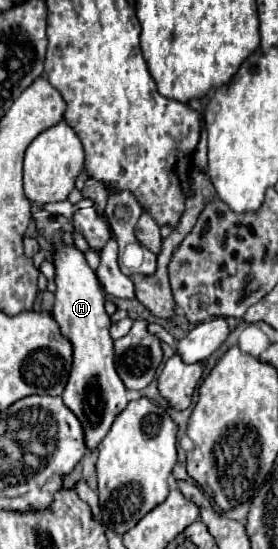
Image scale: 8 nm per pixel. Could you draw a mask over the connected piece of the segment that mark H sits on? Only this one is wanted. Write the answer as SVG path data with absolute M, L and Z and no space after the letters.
M35 210L33 218L37 222L37 228L41 234L55 244L55 308L53 318L57 320L61 334L71 342L73 346L73 366L69 372L67 386L63 390L63 402L65 406L77 416L77 420L83 426L85 434L85 446L87 452L95 450L101 440L111 430L113 420L119 416L119 412L129 404L127 390L121 382L121 378L115 372L113 362L113 340L109 336L109 314L105 312L105 296L99 288L95 272L89 268L83 252L75 246L65 246L61 242L61 226L55 220L49 220L53 214L45 210Z

